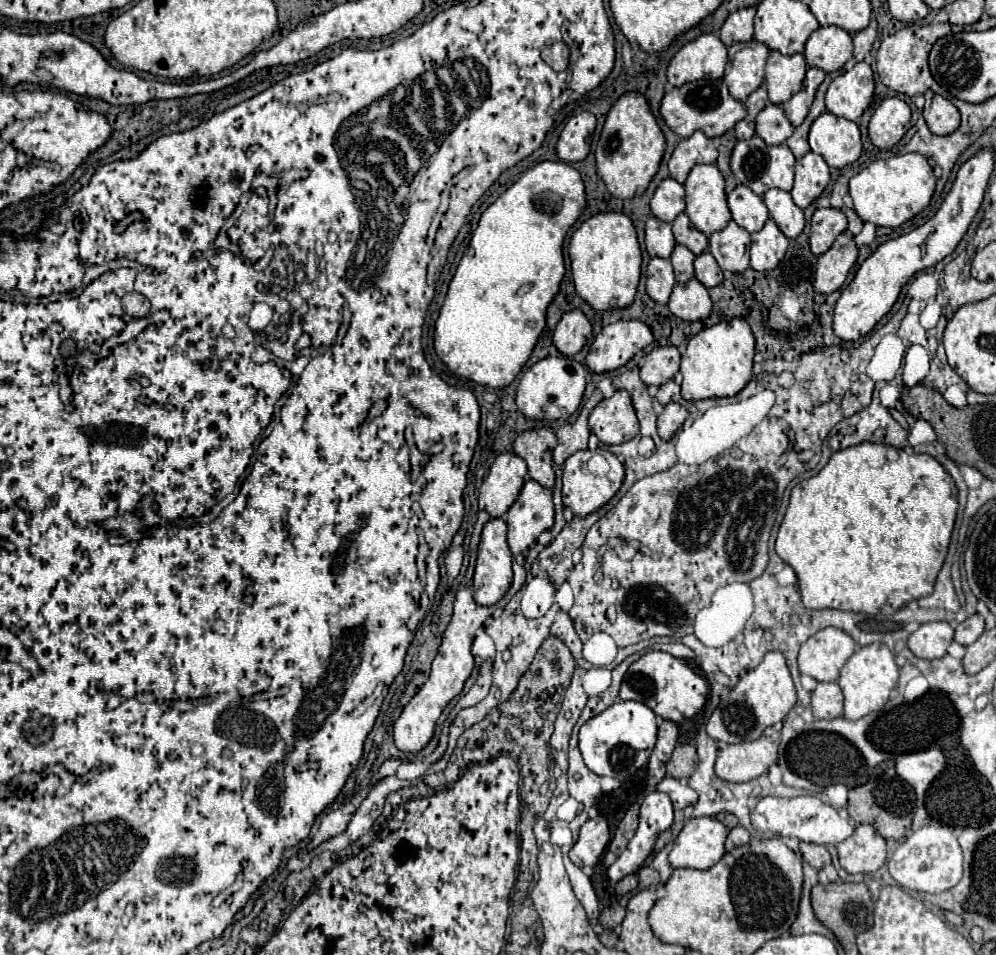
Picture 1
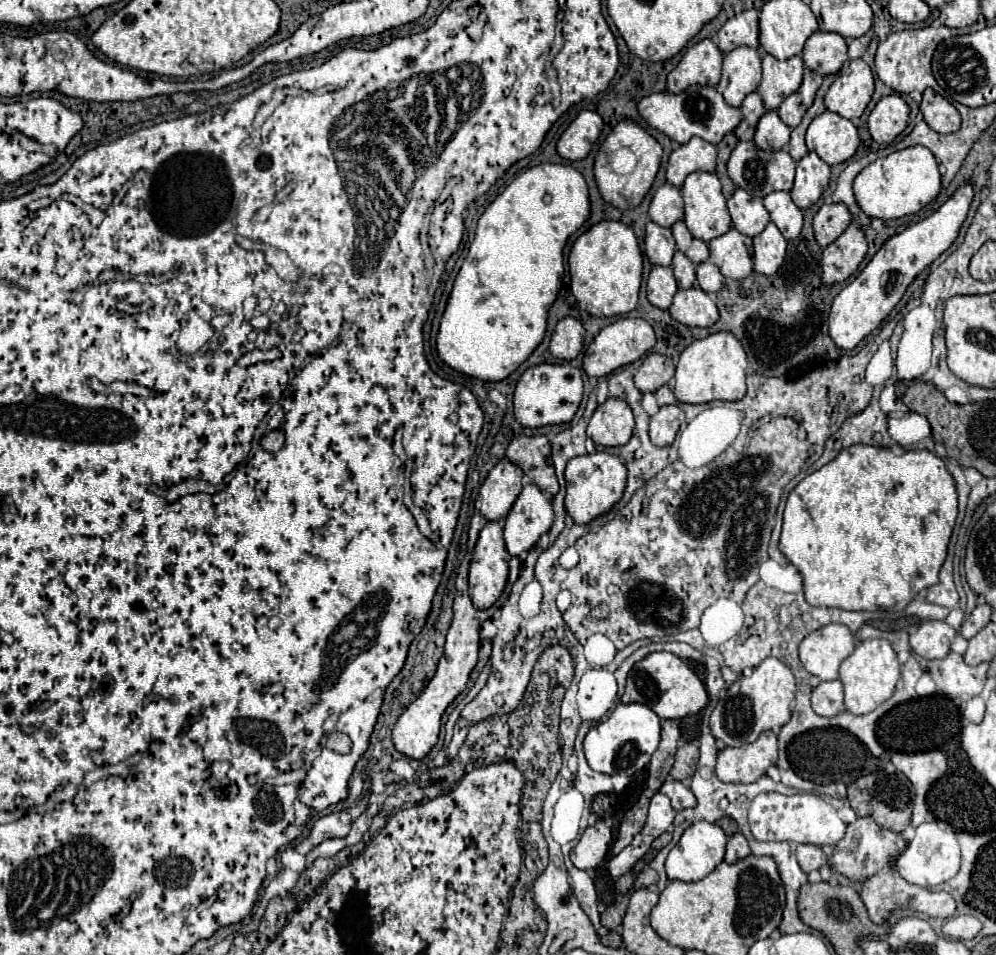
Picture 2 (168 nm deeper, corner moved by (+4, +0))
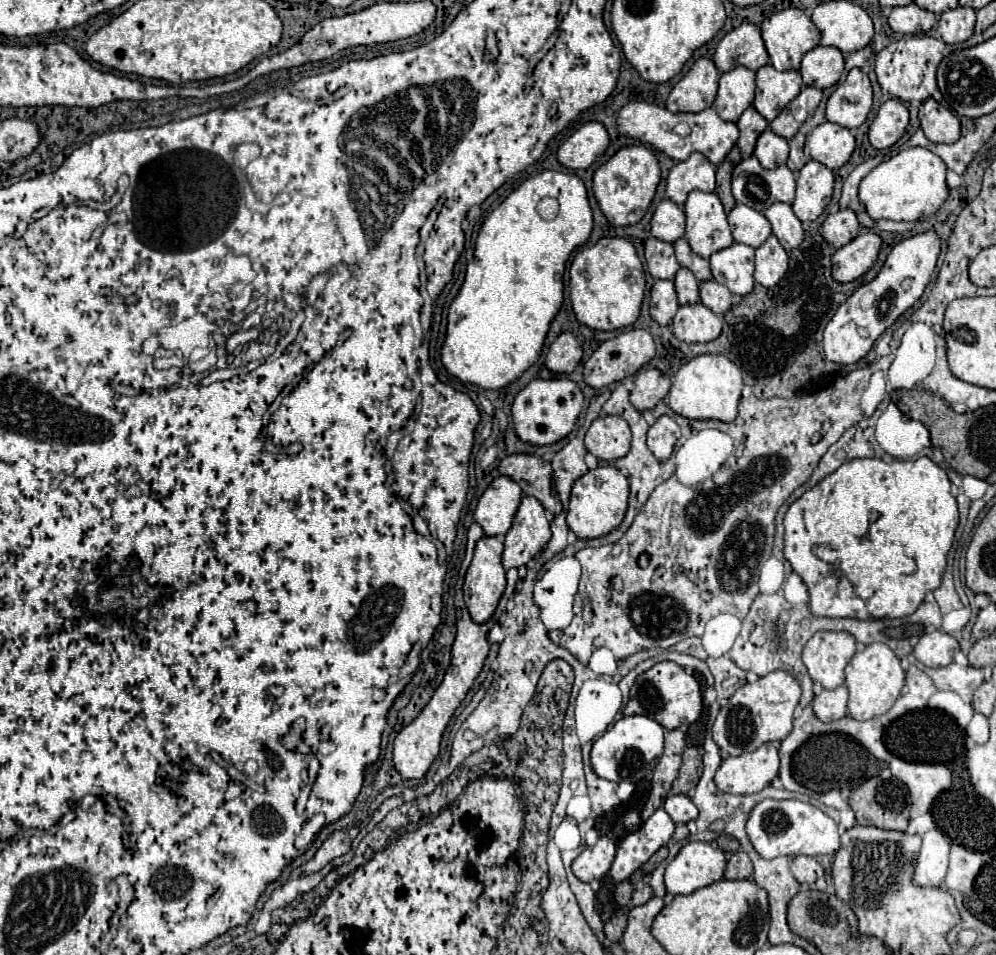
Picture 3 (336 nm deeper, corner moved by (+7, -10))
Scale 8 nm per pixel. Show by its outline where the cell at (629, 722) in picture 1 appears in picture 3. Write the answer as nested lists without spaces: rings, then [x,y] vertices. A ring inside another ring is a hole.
[[[623,716],[609,728],[601,738],[595,740],[591,750],[591,764],[597,776],[613,782],[639,782],[645,778],[645,772],[655,766],[663,754],[665,728],[649,716]]]

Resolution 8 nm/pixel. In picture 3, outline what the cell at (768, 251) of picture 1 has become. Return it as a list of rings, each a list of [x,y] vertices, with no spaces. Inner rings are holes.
[[[771,234],[763,246],[755,250],[755,282],[765,288],[775,286],[787,272],[789,256],[779,240]]]

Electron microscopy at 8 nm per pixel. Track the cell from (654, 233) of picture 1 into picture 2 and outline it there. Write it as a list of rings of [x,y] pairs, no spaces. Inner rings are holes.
[[[648,222],[646,224],[644,250],[646,250],[646,256],[652,264],[670,266],[674,250],[676,250],[676,242],[674,242],[674,236],[672,236],[670,228],[662,228],[654,222]]]

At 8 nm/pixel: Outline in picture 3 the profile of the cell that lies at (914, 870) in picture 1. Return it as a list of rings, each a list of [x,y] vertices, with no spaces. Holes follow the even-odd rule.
[[[931,830],[923,836],[921,854],[915,868],[915,884],[941,886],[947,874],[949,848],[951,848],[951,840],[939,830]]]

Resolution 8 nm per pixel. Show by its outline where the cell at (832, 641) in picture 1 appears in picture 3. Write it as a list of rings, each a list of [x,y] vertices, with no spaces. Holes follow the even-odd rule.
[[[815,632],[803,648],[803,664],[813,682],[837,688],[845,682],[845,666],[855,654],[855,638],[849,632]]]

